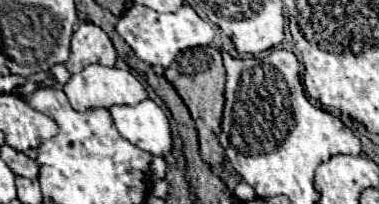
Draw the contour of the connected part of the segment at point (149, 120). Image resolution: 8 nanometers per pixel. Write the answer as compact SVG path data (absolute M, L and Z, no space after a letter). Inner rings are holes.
M145 99L137 105L113 105L109 113L121 137L151 155L165 155L171 149L169 119L159 105Z

